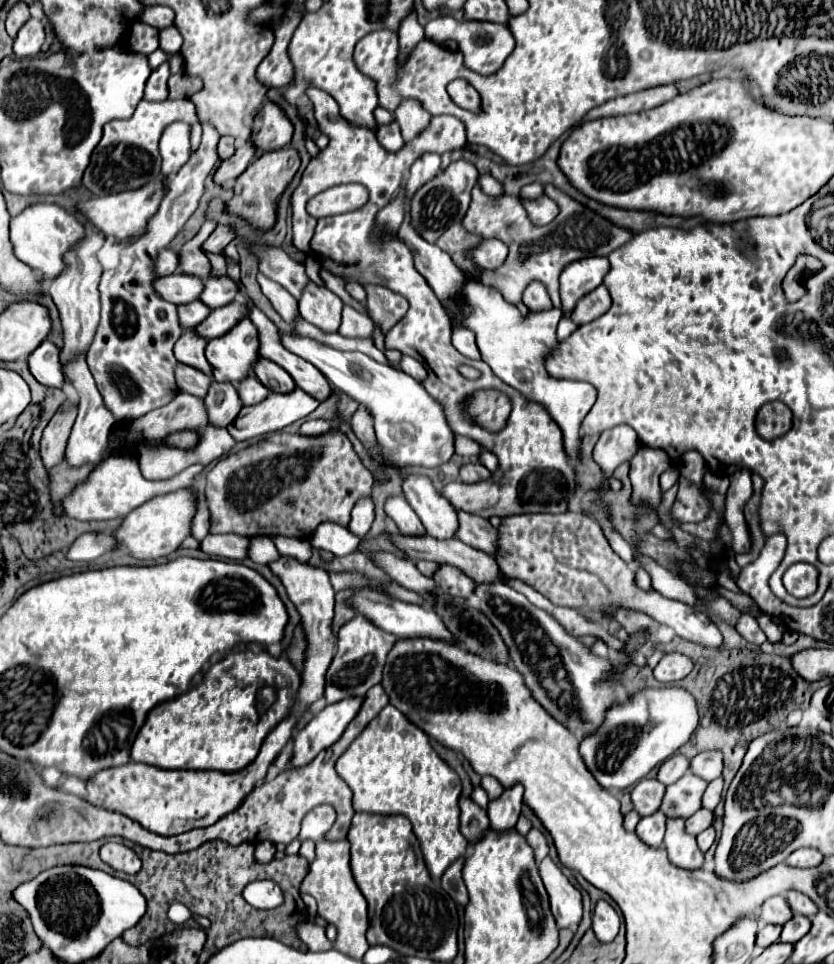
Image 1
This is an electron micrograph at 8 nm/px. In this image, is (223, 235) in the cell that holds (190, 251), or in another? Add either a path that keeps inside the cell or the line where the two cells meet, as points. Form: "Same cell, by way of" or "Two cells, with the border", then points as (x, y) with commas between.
Two cells, with the border (204, 251), (202, 251), (203, 244), (207, 241), (207, 238), (211, 236), (211, 234), (215, 231), (215, 228), (217, 228), (218, 226)

